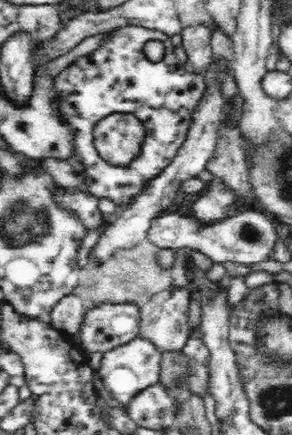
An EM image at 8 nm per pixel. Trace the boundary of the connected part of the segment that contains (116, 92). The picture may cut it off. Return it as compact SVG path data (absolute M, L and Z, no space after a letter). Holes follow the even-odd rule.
M125 25L109 31L104 43L92 54L79 56L54 79L58 97L62 98L62 113L65 114L66 121L73 127L76 134L76 159L83 165L83 172L87 175L87 191L98 199L105 197L111 199L121 208L126 206L133 196L140 193L145 183L151 181L153 177L157 177L177 155L177 151L185 139L187 128L191 124L193 111L205 93L205 81L203 75L191 74L181 65L181 61L175 56L174 49L175 46L171 43L171 38L162 31ZM153 39L169 41L161 61L149 60L143 51L145 43L149 43ZM111 113L131 113L142 122L145 128L141 151L135 155L131 162L120 167L113 167L101 158L94 147L93 128L103 117L107 117Z

